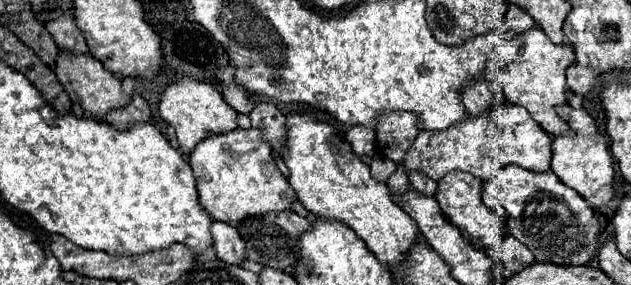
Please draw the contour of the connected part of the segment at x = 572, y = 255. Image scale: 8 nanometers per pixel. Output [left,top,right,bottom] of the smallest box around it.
[481,164,599,266]

